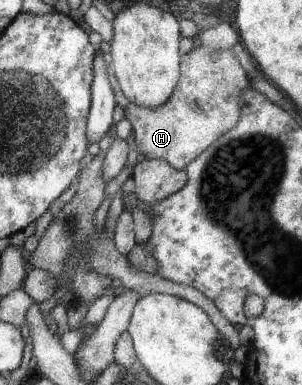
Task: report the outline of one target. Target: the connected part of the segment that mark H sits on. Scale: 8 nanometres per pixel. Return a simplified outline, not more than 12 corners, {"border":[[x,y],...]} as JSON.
{"border":[[193,47],[151,110],[123,112],[138,154],[184,169],[237,124],[250,78],[232,48]]}

